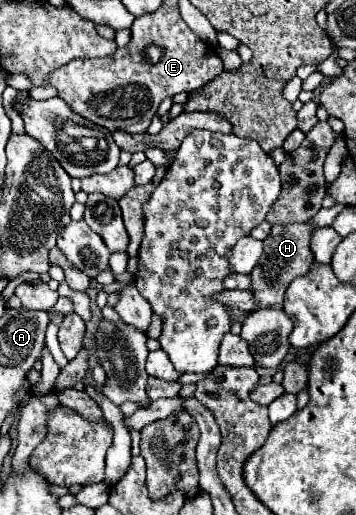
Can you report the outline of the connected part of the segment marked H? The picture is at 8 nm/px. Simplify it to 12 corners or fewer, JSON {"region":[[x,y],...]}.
{"region":[[310,222],[272,226],[250,272],[256,310],[282,308],[314,264]]}

